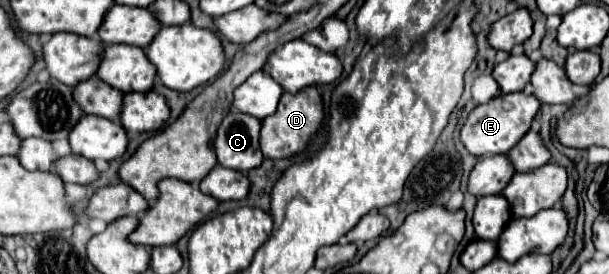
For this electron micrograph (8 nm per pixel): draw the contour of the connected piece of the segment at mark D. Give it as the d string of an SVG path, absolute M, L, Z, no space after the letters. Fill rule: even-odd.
M314 85L300 89L298 93L284 91L276 113L262 119L260 151L264 153L264 157L270 157L270 159L282 159L282 157L290 157L294 153L300 153L308 145L310 137L318 131L322 117L324 117L322 99L320 99L320 93Z

